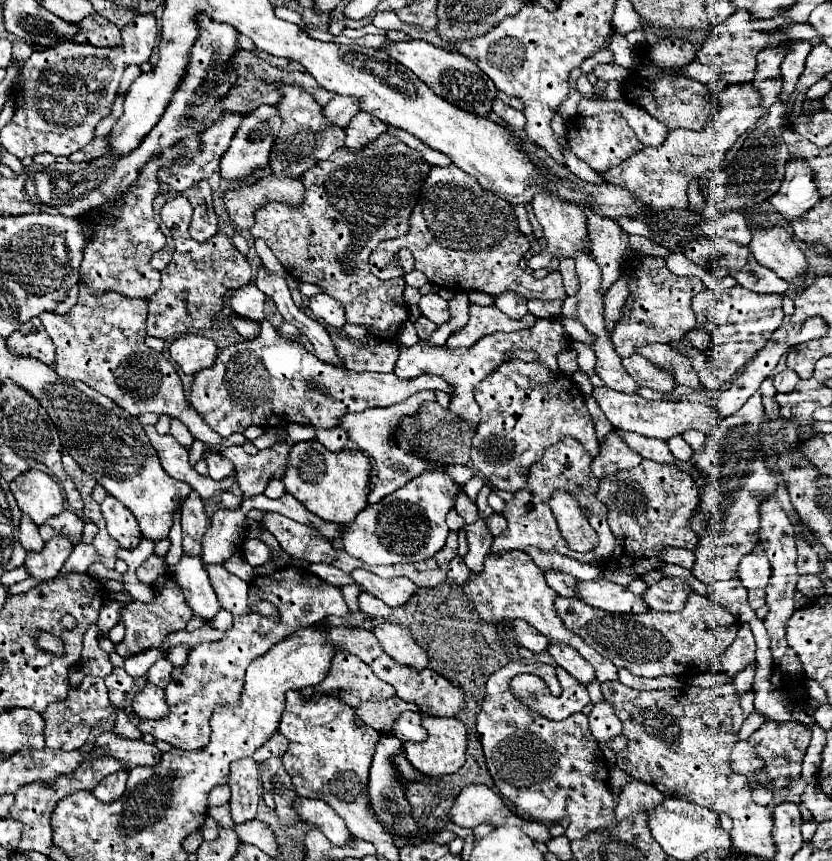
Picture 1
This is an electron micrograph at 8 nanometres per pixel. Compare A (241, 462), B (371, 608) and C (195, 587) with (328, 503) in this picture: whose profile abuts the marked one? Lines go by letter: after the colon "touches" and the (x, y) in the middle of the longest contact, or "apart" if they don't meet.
A: touches (288, 461)
B: apart
C: apart

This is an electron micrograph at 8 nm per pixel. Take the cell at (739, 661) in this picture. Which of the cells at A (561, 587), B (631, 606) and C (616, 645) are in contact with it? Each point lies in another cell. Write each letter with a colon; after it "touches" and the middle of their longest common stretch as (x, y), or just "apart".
A: apart
B: apart
C: touches (733, 641)

